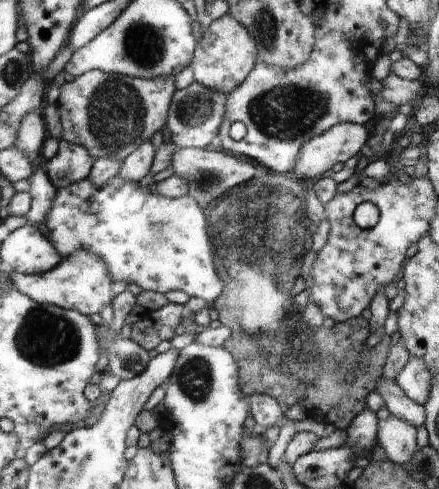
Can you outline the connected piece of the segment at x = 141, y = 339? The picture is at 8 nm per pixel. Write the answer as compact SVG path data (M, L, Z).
M168 303L160 309L146 312L133 324L130 338L145 350L153 350L161 342L174 338L175 328L185 313L185 306L177 303Z

